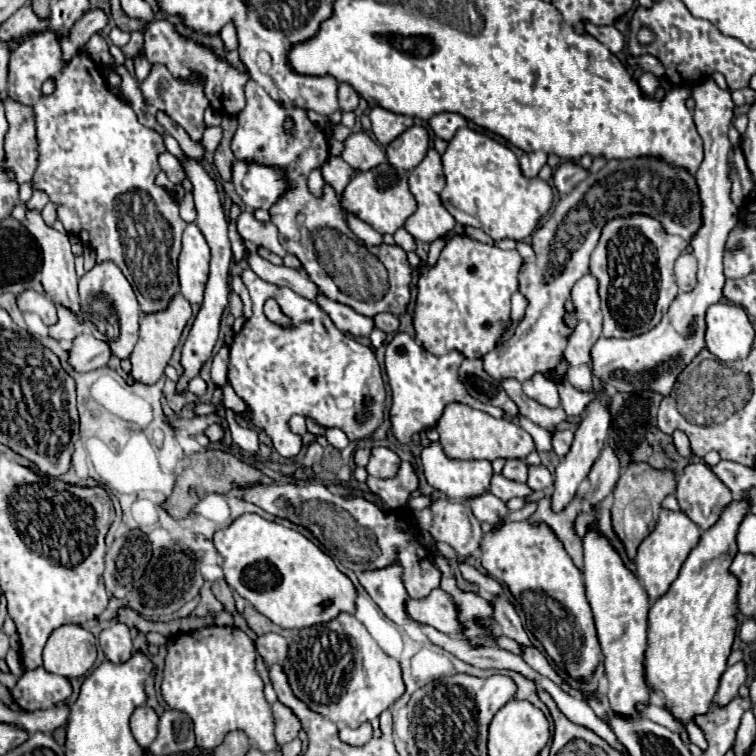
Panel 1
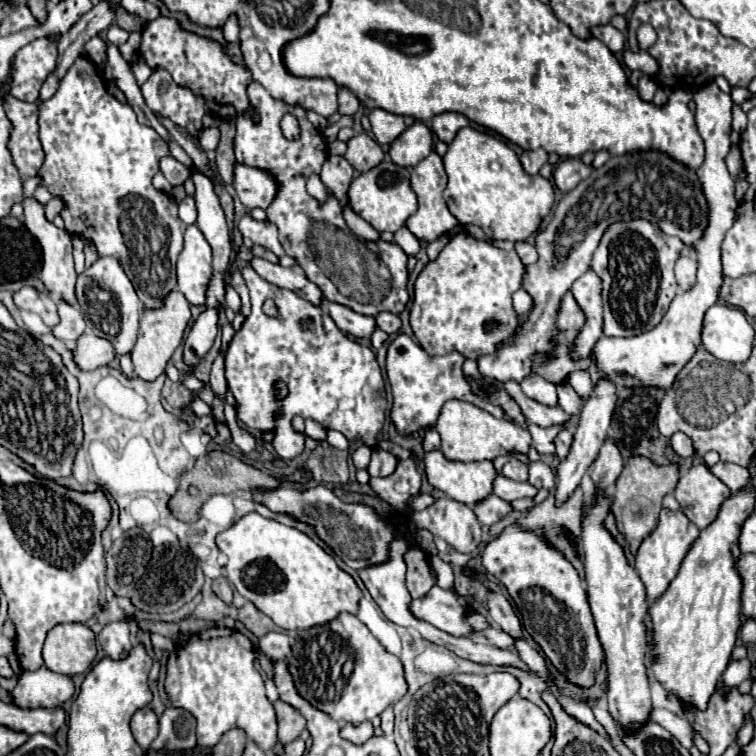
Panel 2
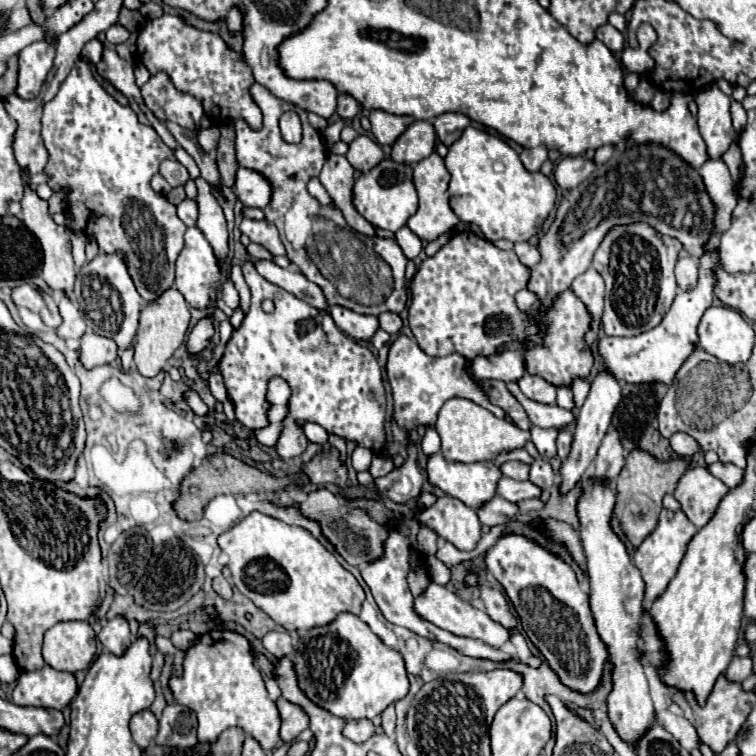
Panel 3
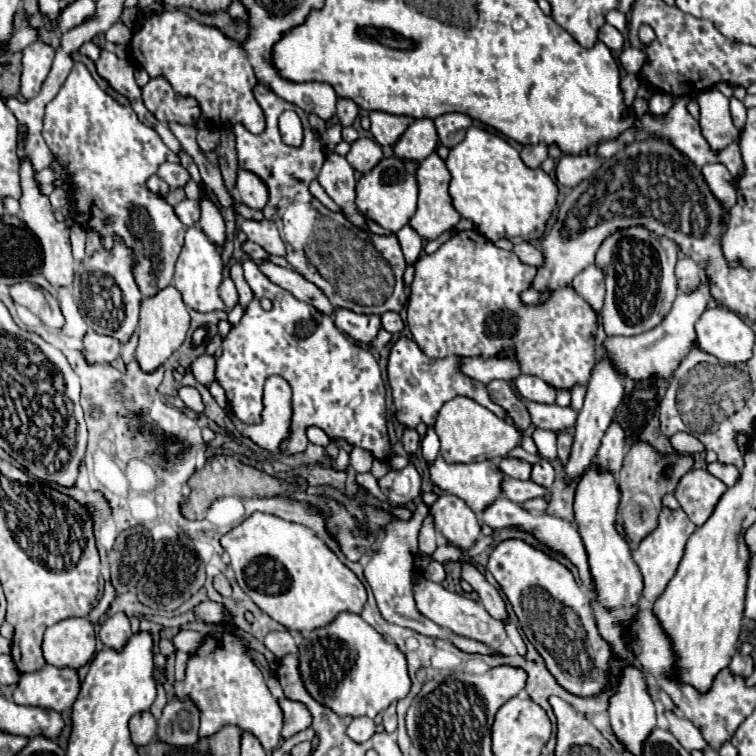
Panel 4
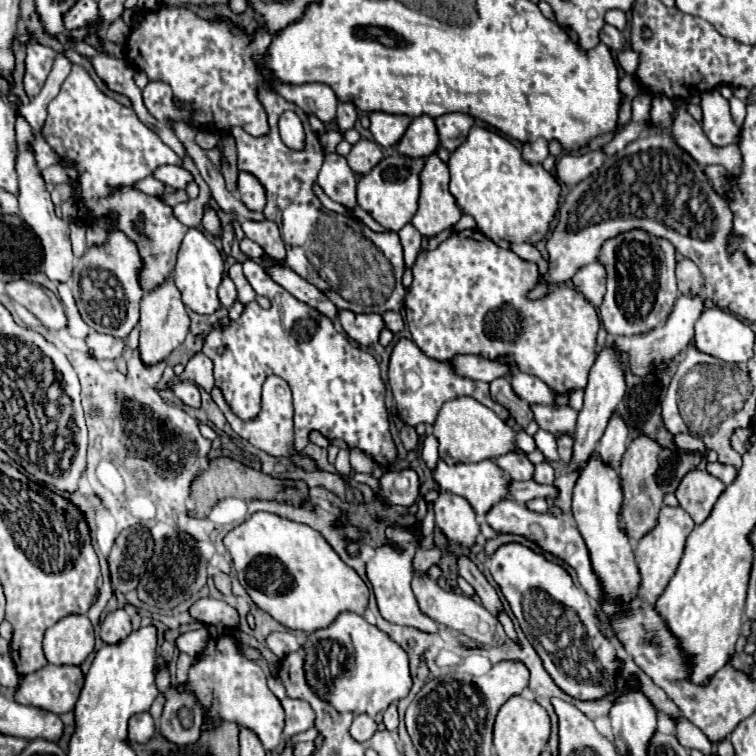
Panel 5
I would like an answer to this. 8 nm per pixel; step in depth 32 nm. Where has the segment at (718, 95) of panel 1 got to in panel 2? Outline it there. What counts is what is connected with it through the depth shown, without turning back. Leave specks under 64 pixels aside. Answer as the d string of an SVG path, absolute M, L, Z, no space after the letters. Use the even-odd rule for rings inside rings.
M708 82L706 86L694 92L696 102L696 126L706 146L706 158L702 166L696 170L698 180L702 184L702 194L708 204L708 226L702 232L702 238L694 244L694 252L698 256L698 282L692 290L678 294L662 322L632 338L606 338L602 336L594 350L594 362L598 374L610 380L616 388L660 388L670 390L676 374L686 366L686 362L696 354L702 346L702 320L706 310L718 302L720 286L722 286L722 240L726 232L732 228L736 220L736 200L732 196L734 180L726 168L726 156L730 152L730 128L732 128L732 98L722 92L716 82Z

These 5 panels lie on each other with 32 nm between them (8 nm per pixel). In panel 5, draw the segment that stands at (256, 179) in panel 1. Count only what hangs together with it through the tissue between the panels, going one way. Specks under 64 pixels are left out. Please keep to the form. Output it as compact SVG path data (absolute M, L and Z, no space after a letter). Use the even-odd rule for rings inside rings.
M240 172L238 174L238 192L240 192L240 200L250 208L250 210L264 210L266 204L266 190L260 184L260 180L256 180L256 176L252 176L250 172Z

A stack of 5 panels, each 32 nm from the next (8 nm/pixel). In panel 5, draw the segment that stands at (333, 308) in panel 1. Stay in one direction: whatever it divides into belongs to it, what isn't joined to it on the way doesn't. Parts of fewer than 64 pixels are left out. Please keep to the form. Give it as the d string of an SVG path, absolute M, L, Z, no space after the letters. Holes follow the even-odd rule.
M340 310L336 322L352 340L362 346L372 346L384 328L384 320L380 314L354 314L348 310Z

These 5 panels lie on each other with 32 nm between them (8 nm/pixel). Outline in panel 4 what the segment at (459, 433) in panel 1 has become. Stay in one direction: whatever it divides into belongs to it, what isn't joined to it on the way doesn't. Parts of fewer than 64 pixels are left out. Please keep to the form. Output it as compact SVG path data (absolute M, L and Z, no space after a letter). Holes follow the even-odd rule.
M464 396L448 400L438 412L438 420L434 426L440 438L440 444L442 444L440 454L446 462L480 462L480 460L492 460L492 458L506 456L510 450L522 444L524 436L531 436L535 428L531 424L525 432L522 432L508 420L496 418L490 410L486 410L484 406Z

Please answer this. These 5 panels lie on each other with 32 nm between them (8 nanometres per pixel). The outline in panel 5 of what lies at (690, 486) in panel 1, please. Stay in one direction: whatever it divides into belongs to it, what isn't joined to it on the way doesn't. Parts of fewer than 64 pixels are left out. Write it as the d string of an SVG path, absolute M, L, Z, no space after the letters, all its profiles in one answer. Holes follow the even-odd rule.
M694 468L682 478L676 490L676 498L680 506L690 514L694 524L702 524L710 516L716 500L724 490L726 486L718 478L706 470Z

